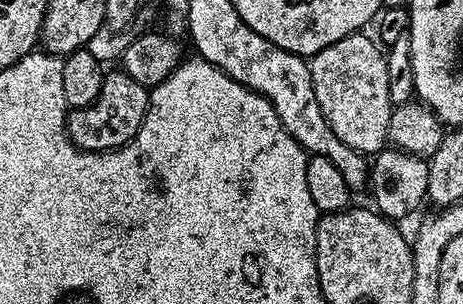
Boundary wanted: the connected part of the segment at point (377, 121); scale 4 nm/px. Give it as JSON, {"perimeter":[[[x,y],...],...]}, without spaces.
{"perimeter":[[[358,32],[348,34],[343,40],[335,40],[335,44],[331,44],[320,50],[318,54],[312,55],[308,59],[308,63],[311,68],[311,84],[315,84],[315,100],[319,100],[319,108],[323,108],[323,116],[327,116],[327,124],[331,128],[331,132],[335,132],[335,136],[339,136],[339,140],[343,140],[343,144],[347,144],[352,150],[357,150],[366,156],[376,156],[380,150],[386,149],[389,142],[389,121],[391,120],[394,104],[391,91],[388,88],[386,55],[383,53],[382,48],[380,50],[367,35],[368,33]]]}

